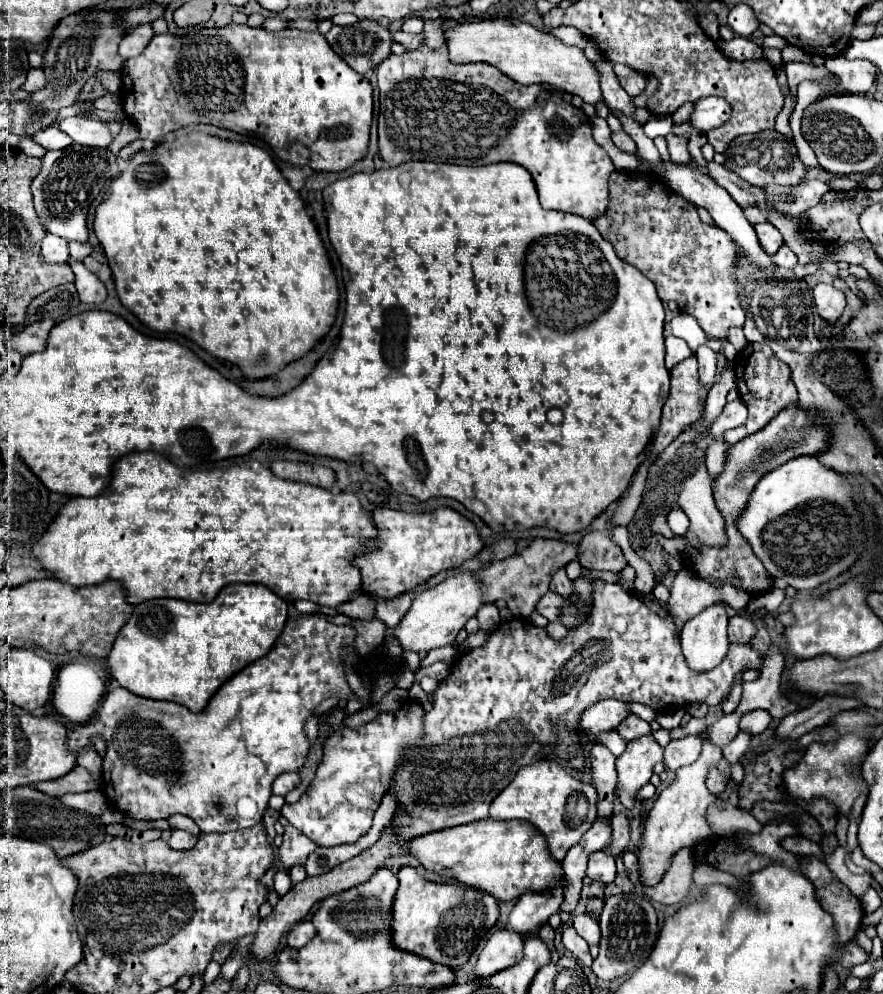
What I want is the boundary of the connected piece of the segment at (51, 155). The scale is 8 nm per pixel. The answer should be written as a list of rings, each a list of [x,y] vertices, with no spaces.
[[[71,144],[65,150],[51,150],[43,156],[43,168],[33,180],[31,190],[35,198],[35,212],[47,232],[55,232],[65,240],[87,242],[87,212],[91,200],[97,198],[101,188],[107,188],[111,178],[119,176],[117,156],[107,148],[89,148]]]

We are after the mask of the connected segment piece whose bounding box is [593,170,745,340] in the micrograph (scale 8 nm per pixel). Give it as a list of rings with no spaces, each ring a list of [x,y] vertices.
[[[613,172],[609,180],[609,206],[603,216],[595,218],[593,224],[601,232],[605,240],[609,240],[617,256],[625,260],[627,264],[633,264],[637,270],[647,276],[663,302],[675,300],[681,308],[681,312],[691,314],[699,326],[705,330],[707,336],[713,336],[717,340],[725,340],[729,328],[743,326],[745,312],[739,302],[737,284],[731,280],[731,272],[735,270],[735,242],[717,226],[709,226],[701,222],[697,214],[697,206],[689,200],[683,200],[681,196],[675,196],[661,178],[655,172]]]

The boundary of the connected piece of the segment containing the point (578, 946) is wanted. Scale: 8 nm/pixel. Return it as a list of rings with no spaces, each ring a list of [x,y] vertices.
[[[567,926],[565,930],[563,930],[563,944],[565,944],[565,948],[577,958],[577,960],[581,960],[585,966],[591,966],[591,954],[589,954],[589,944],[575,932],[575,928],[573,926]]]

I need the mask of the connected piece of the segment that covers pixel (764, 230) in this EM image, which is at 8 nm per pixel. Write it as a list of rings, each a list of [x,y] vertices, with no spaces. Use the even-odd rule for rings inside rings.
[[[765,222],[765,224],[755,224],[755,232],[757,232],[757,238],[759,238],[761,248],[763,248],[769,256],[773,256],[773,254],[781,248],[783,236],[781,236],[781,232],[779,232],[773,224],[769,224],[769,222]]]

